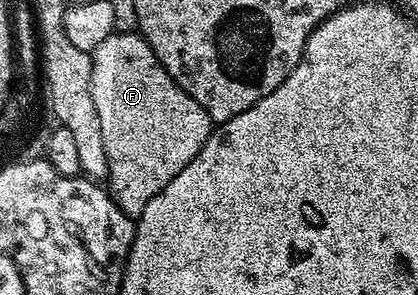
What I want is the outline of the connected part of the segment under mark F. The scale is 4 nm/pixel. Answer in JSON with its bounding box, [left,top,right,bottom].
[90,32,212,217]

